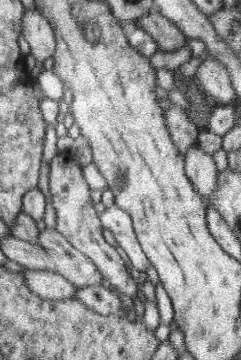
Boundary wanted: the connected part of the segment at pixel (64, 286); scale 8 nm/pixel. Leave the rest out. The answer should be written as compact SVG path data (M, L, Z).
M24 269L22 272L28 284L32 284L32 292L36 292L38 296L44 296L44 299L54 301L73 299L76 295L77 287L55 270Z

